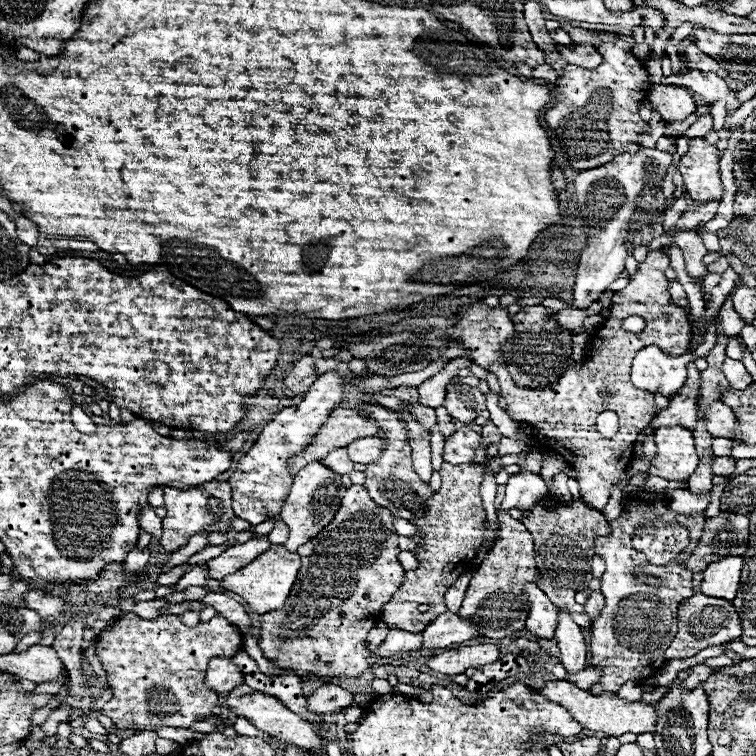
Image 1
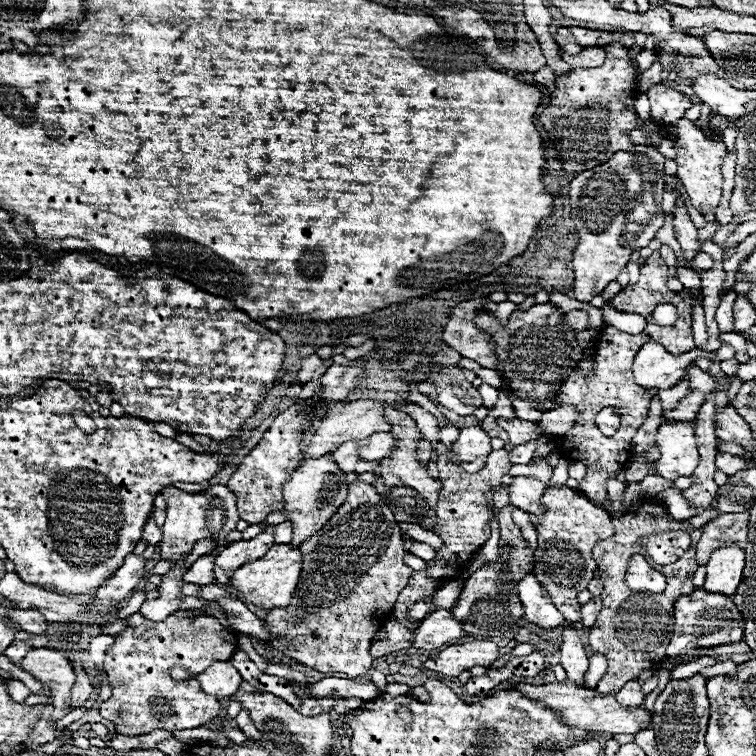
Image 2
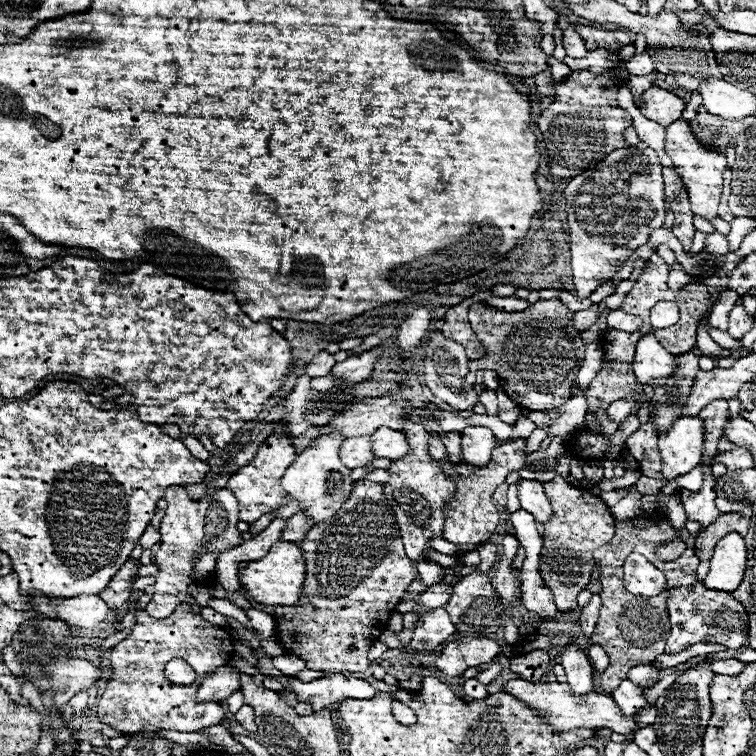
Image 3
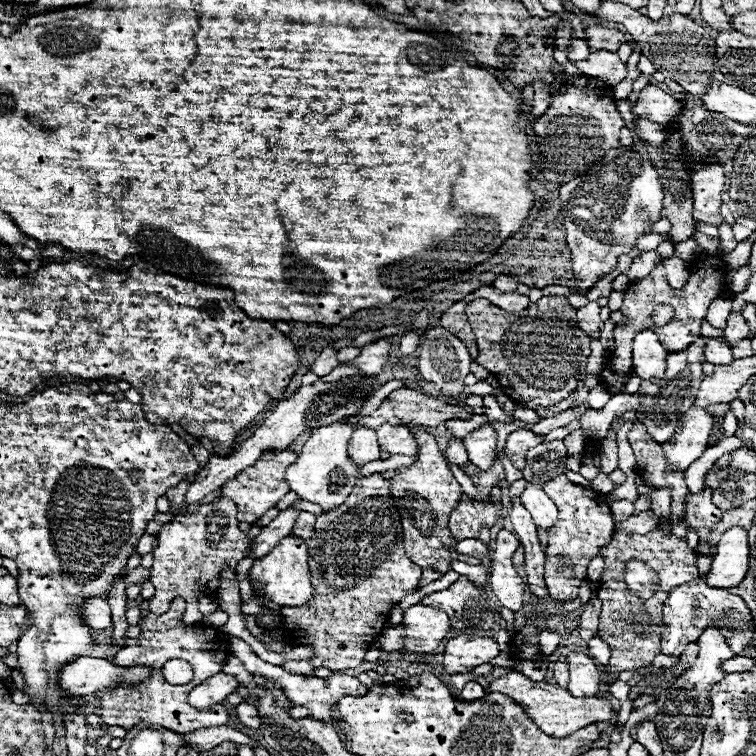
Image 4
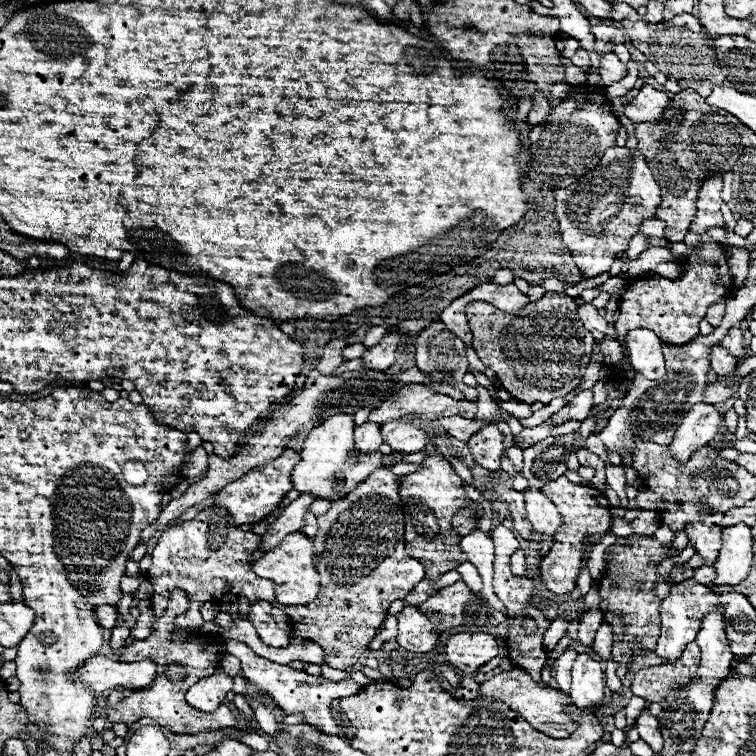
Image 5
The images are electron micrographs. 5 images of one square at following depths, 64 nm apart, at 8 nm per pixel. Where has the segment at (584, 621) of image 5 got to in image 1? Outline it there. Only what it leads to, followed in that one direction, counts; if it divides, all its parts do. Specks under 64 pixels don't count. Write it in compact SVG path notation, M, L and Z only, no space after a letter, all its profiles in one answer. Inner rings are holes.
M590 592L590 598L584 604L584 612L590 616L590 620L596 620L596 616L600 614L602 608L604 608L604 596L602 596L602 592Z

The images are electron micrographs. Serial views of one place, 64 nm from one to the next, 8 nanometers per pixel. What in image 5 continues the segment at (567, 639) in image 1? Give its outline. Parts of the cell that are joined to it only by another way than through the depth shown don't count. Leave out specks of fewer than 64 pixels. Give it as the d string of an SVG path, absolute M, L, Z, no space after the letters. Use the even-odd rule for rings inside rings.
M580 654L572 668L572 702L580 710L598 710L604 700L604 670L602 664L588 654Z

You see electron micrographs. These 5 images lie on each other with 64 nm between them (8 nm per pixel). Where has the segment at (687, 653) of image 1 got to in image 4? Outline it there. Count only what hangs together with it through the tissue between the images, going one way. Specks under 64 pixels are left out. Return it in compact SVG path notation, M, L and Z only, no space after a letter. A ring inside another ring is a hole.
M700 578L690 580L682 586L674 586L668 592L668 600L664 602L664 634L660 640L660 654L680 656L686 644L696 642L700 638L700 632L704 632L708 624L720 624L720 632L724 634L734 654L744 654L752 644L752 614L740 596L728 594L722 588L710 588Z

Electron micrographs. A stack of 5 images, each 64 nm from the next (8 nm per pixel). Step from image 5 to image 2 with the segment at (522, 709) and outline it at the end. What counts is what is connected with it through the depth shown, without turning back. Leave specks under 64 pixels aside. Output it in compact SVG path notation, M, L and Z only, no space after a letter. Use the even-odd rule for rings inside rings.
M568 680L542 684L542 686L518 682L518 684L514 684L514 688L528 700L538 700L538 702L546 704L550 710L558 712L560 718L572 728L576 726L576 728L582 728L588 732L608 732L608 734L636 734L636 732L640 732L640 728L650 726L650 714L644 708L628 710L628 708L620 706L612 694L600 694L600 692L588 690L588 688L578 690L576 684L572 684Z

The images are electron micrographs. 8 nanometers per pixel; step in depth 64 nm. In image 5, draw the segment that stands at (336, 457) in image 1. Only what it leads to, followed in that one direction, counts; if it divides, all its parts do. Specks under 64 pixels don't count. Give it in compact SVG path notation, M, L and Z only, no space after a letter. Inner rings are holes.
M364 422L362 426L356 426L354 440L356 440L356 450L358 452L376 452L382 444L380 426L372 424L372 422Z

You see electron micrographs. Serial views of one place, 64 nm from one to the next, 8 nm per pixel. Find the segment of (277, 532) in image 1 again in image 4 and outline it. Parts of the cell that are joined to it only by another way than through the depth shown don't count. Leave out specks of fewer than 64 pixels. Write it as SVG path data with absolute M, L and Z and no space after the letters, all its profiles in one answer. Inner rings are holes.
M302 512L302 514L298 516L296 530L292 530L292 534L298 536L298 538L308 540L308 538L314 534L314 520L316 520L314 514L310 514L310 512Z

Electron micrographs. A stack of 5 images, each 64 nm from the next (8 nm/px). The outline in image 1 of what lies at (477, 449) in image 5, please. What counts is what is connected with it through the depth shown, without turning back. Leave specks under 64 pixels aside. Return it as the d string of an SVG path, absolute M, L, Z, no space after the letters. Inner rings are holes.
M464 426L450 440L446 440L442 458L450 464L472 464L476 448L480 446L482 446L482 434Z

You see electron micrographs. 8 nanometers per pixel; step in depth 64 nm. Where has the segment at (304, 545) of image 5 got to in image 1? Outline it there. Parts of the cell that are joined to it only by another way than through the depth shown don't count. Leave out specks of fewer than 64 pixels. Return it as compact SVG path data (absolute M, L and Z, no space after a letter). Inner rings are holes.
M270 546L264 554L260 554L256 560L252 560L248 566L226 576L220 582L220 586L224 590L230 590L230 592L242 596L254 612L266 614L266 612L284 608L288 594L296 582L298 570L300 570L300 556L296 552L288 552L284 546Z

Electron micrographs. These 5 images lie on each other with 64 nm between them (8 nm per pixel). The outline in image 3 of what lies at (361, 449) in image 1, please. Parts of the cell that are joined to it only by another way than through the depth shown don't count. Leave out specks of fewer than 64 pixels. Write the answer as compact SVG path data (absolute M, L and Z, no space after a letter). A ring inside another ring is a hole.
M378 428L374 432L374 454L378 458L398 460L400 456L406 456L408 452L410 452L410 444L404 432L392 430L392 428Z

